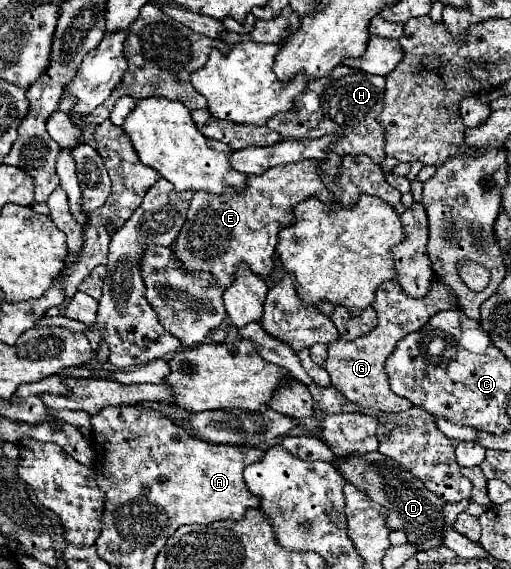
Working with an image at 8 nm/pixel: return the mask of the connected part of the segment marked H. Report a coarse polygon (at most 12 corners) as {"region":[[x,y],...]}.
{"region":[[336,66],[268,120],[288,140],[386,158],[386,78]]}

